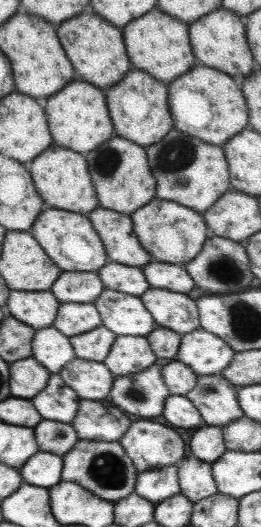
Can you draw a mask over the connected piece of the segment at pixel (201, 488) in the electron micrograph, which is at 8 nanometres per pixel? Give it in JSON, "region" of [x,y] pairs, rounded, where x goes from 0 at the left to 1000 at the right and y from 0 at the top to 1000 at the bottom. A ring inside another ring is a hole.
{"region":[[[736,861],[705,865],[678,880],[686,937],[728,954],[831,937],[808,899],[805,879],[774,877]]]}

